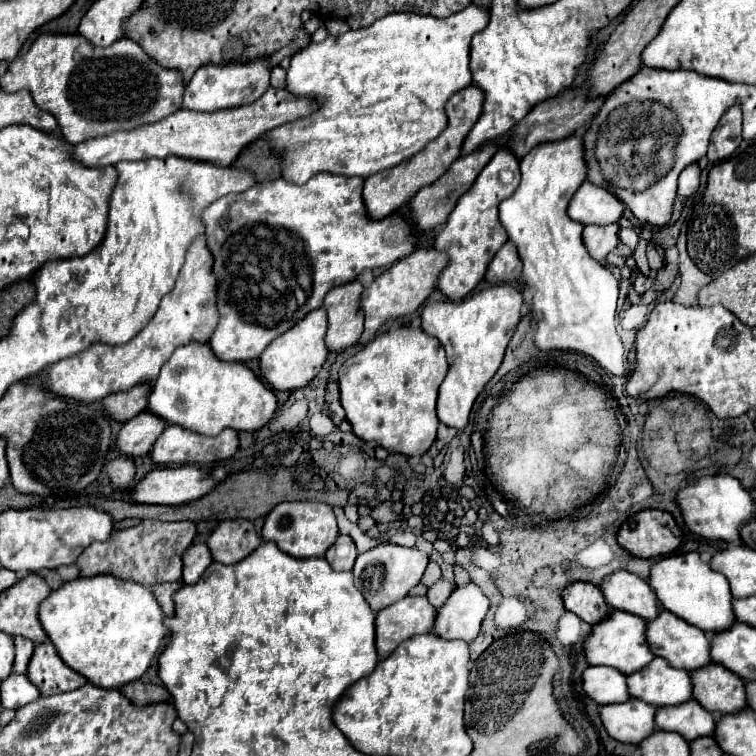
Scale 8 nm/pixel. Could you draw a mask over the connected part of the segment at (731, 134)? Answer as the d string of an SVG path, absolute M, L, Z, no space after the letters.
M733 106L719 120L719 126L711 136L707 158L711 162L725 160L735 152L739 144L741 144L741 108Z

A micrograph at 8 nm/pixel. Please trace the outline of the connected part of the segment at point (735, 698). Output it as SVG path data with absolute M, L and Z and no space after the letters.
M719 664L691 670L693 696L713 714L731 714L747 706L743 680Z

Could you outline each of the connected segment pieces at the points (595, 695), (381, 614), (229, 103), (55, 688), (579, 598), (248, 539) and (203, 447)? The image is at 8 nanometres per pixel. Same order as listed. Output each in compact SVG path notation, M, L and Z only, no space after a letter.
M587 666L581 680L585 694L597 704L615 704L631 698L627 694L625 674L611 666Z
M405 596L401 600L397 600L395 604L383 608L377 612L377 620L375 620L375 646L377 646L377 654L379 658L387 658L403 640L417 636L417 634L427 634L433 628L435 622L435 608L427 602L427 596Z
M267 56L239 66L213 66L213 64L201 66L187 84L183 96L183 108L197 112L215 112L221 108L237 108L251 104L267 92L267 88L271 86L269 78L271 78L271 64Z
M51 642L39 644L33 652L33 658L29 662L27 678L39 688L41 696L71 692L81 688L87 680L65 666L65 662L59 658L55 646Z
M571 582L561 590L563 606L587 624L597 624L609 614L609 606L597 586L589 582Z
M223 520L207 538L215 562L237 564L259 546L259 536L251 520Z
M167 426L151 450L155 464L211 464L227 460L239 448L239 436L227 428L219 436L195 434L183 426Z

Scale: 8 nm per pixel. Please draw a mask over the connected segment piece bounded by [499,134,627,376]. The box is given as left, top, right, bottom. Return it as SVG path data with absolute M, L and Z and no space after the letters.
M573 134L571 138L563 138L559 142L547 142L543 146L535 146L521 160L521 184L499 206L499 218L505 226L509 240L517 246L519 256L523 260L523 278L529 286L535 288L533 296L533 318L537 320L535 344L541 350L573 350L585 356L591 356L605 370L615 376L625 374L625 350L615 332L615 306L619 282L613 274L591 254L583 244L583 224L575 222L567 216L567 206L583 180L587 180L587 164L583 160L583 138Z

